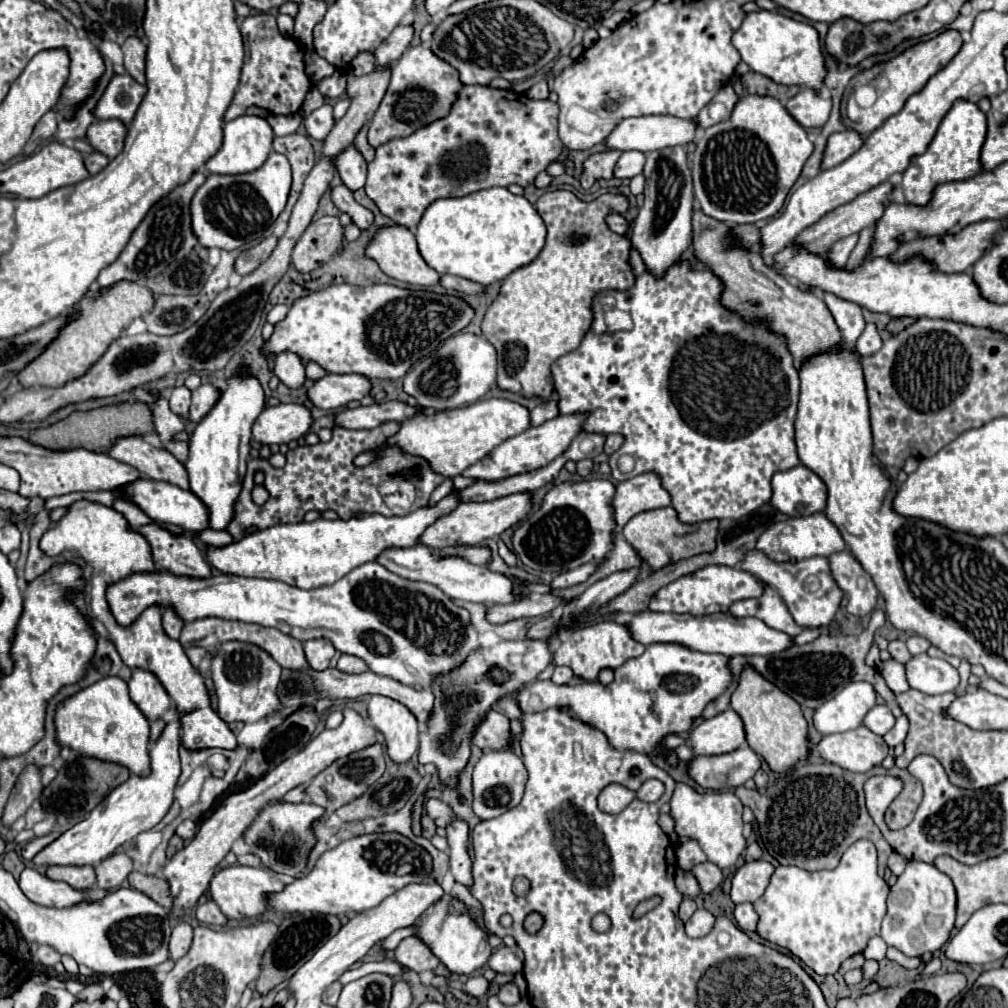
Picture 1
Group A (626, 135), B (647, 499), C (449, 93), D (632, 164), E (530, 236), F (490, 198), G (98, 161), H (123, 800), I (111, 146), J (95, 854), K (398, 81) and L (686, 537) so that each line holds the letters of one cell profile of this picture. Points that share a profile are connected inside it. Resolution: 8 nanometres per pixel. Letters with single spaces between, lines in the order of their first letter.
A
B
C K
D
E F
G
H J
I
L

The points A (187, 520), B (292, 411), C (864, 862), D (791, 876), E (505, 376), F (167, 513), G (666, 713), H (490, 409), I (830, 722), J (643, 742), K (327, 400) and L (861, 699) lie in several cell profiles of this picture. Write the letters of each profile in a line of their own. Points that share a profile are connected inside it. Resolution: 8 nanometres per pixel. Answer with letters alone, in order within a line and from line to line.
A F
B
C D
E
G J
H
I L
K

